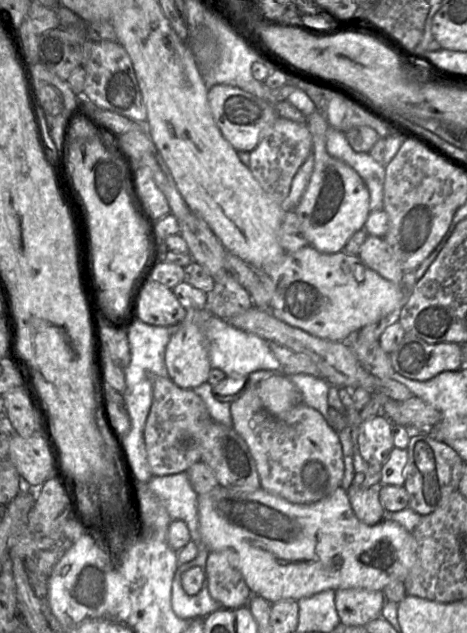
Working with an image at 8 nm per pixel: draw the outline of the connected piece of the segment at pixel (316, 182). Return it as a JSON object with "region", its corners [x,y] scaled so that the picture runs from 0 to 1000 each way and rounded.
{"region":[[[675,174],[657,185],[657,199],[670,218],[668,242],[672,245],[672,267],[666,283],[655,295],[630,335],[645,351],[645,359],[662,387],[690,400],[719,400],[732,397],[749,374],[779,360],[790,341],[790,302],[769,275],[745,259],[709,248],[698,237],[698,220],[704,197],[694,183]]]}

